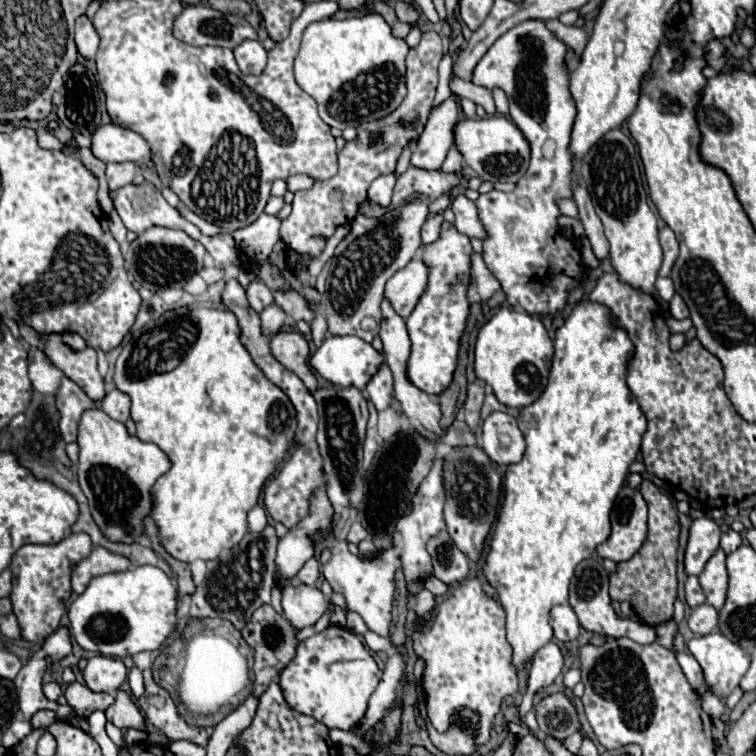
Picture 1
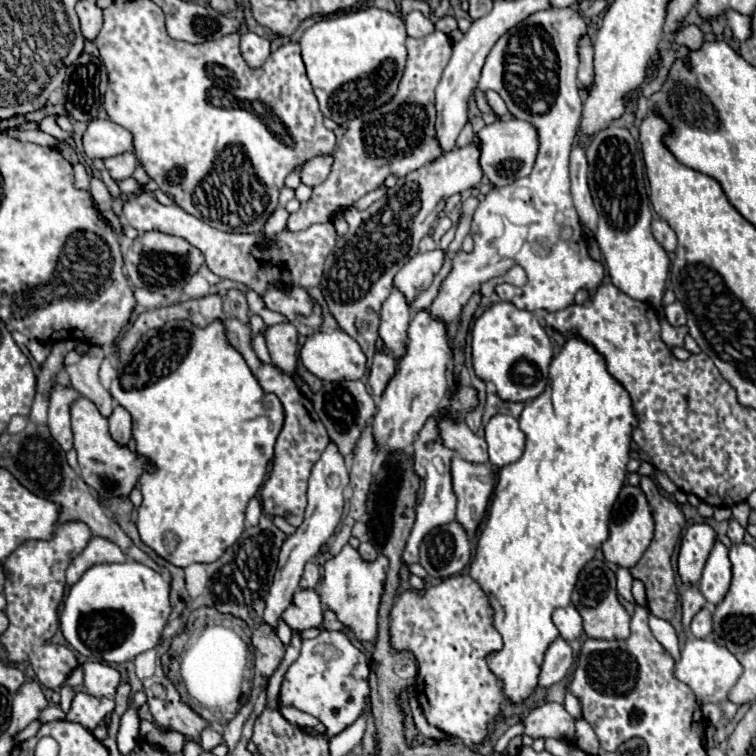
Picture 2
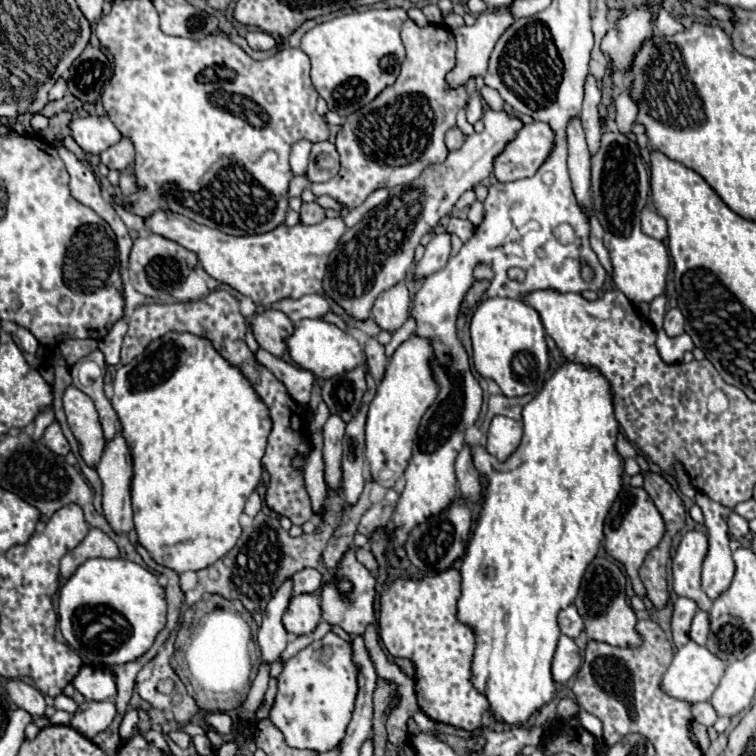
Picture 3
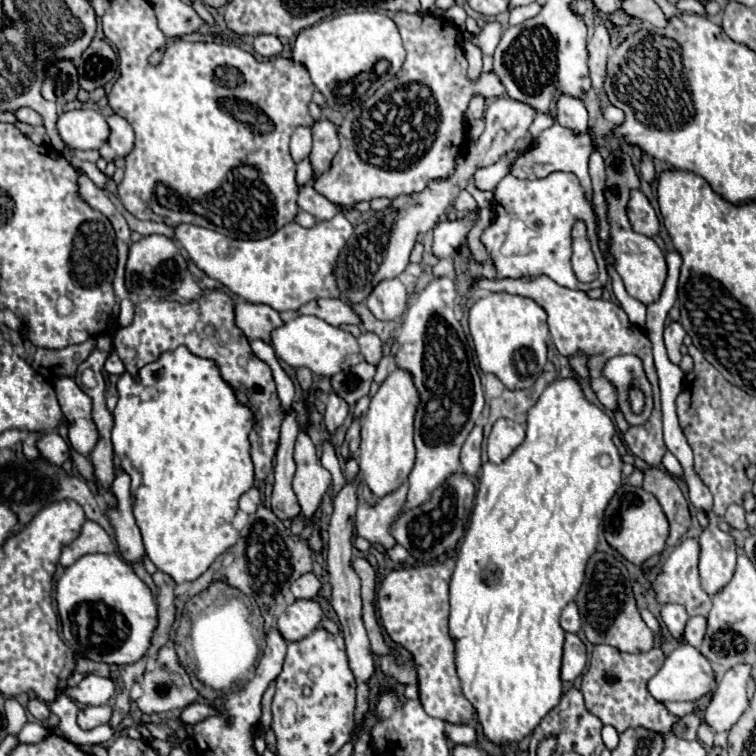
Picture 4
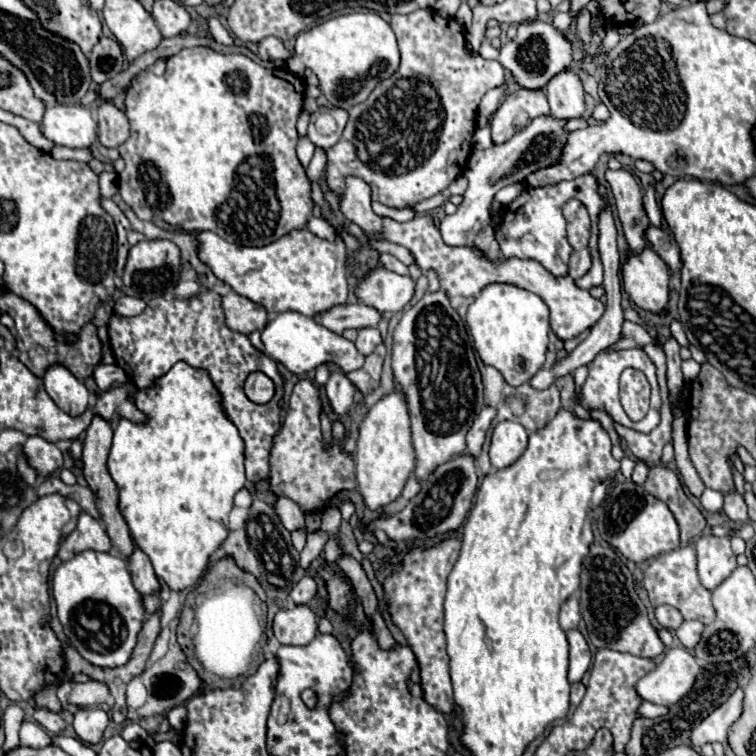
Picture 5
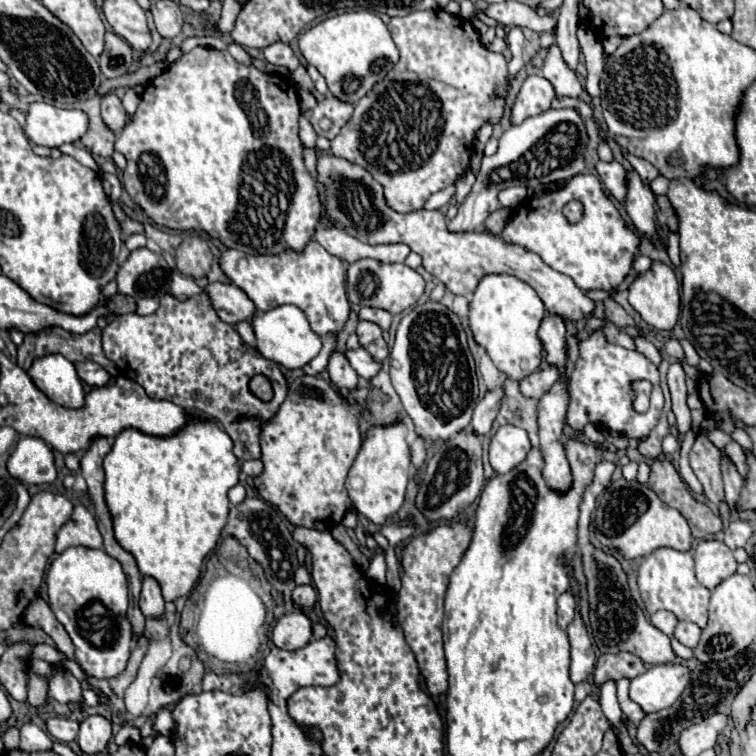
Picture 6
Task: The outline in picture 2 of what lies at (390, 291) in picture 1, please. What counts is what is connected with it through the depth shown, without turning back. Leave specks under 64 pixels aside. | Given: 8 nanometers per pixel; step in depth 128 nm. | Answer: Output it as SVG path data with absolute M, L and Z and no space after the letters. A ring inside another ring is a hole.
M436 248L424 254L416 254L398 274L394 280L394 286L404 292L406 300L412 302L418 294L430 288L434 276L442 270L444 266L444 250Z

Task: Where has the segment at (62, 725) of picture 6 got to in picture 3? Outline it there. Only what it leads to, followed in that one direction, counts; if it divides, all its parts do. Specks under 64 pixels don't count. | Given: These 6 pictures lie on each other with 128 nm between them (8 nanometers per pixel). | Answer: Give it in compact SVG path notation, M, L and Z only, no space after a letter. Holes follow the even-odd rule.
M10 680L4 684L8 698L22 710L26 710L32 716L44 716L46 710L46 700L40 690L20 682L20 680Z

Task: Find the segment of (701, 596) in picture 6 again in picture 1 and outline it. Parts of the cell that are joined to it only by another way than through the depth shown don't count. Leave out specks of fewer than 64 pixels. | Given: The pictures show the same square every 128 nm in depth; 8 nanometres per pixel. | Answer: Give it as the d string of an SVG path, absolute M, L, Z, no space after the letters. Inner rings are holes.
M698 518L692 522L684 554L684 570L688 576L698 576L704 570L704 564L720 544L720 534L722 532L712 518Z

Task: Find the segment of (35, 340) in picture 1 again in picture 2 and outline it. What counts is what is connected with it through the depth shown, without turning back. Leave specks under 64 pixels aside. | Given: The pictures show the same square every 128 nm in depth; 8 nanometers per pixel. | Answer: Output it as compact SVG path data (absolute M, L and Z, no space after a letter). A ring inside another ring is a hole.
M94 346L92 352L88 352L88 356L82 356L78 364L64 366L64 368L70 376L72 388L78 390L88 400L92 400L104 418L110 418L112 410L114 410L114 400L112 400L110 392L104 390L98 380L98 370L100 370L102 360L104 360L102 348Z

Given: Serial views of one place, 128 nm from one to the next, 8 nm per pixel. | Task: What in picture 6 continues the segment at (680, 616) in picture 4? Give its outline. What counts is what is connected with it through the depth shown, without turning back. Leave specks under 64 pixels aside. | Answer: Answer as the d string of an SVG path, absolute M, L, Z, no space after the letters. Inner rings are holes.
M664 610L652 614L652 616L650 616L650 622L652 622L658 630L662 630L666 636L672 636L674 626L678 624L676 616L672 616L672 612L664 612Z

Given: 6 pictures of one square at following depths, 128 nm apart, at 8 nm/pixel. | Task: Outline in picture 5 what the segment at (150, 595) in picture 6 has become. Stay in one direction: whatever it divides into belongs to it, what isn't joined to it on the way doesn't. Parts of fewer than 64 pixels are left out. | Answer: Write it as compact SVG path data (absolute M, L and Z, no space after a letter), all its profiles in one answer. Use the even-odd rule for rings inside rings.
M138 548L134 550L134 554L128 558L128 568L132 574L132 582L134 588L142 594L158 594L160 592L160 582L152 570L152 564L148 560L148 556L144 556L144 552L140 552Z

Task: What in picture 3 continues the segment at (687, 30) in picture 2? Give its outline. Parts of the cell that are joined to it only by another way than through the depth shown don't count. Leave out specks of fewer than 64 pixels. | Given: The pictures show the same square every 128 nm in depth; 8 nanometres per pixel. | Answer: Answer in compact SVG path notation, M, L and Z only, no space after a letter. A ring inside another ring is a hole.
M664 8L658 10L658 20L656 20L656 28L662 32L662 34L676 34L680 30L684 30L684 26L680 22L676 22L668 12L664 12Z

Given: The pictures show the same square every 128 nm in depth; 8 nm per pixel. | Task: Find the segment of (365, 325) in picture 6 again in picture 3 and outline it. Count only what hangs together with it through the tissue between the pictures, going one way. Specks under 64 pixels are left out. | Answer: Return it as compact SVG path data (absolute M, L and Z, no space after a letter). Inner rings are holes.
M368 338L368 342L364 344L364 354L366 354L366 360L368 360L368 368L370 368L370 374L380 380L384 376L384 370L386 370L386 354L384 354L384 346L376 340L376 338Z

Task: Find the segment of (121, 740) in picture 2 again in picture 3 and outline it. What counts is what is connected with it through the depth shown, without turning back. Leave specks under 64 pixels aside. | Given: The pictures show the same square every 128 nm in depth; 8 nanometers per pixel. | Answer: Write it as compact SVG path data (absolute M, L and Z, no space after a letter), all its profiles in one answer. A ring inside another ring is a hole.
M128 710L122 724L120 724L120 736L124 740L130 740L136 734L136 722L138 722L138 712L136 710Z

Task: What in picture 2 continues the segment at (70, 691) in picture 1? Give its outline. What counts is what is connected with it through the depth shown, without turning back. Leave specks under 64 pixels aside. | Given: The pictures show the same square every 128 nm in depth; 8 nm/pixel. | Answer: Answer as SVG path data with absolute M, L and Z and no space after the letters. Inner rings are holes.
M78 692L72 700L72 708L66 714L68 722L78 722L84 728L88 728L90 732L96 730L96 726L110 716L114 710L114 700L108 698L94 698L90 694Z

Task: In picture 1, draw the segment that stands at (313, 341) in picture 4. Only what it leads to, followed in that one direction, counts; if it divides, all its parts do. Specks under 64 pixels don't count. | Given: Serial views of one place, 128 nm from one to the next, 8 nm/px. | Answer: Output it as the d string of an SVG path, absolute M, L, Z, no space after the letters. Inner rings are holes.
M328 336L322 346L310 356L310 366L328 382L336 386L356 386L364 388L368 380L376 374L378 366L384 362L382 354L376 352L370 344L360 340L358 336Z

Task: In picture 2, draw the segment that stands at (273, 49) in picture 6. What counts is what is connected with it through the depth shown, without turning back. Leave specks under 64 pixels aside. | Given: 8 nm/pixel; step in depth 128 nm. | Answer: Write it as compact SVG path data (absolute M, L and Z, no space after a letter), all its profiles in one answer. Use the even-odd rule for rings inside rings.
M246 32L242 34L242 40L240 40L240 50L242 50L242 56L244 60L256 68L260 64L264 64L264 60L268 58L270 54L270 40L268 38L262 38L254 32Z

